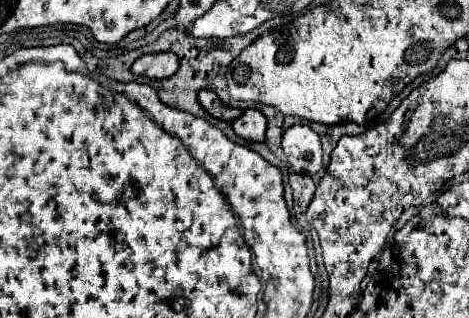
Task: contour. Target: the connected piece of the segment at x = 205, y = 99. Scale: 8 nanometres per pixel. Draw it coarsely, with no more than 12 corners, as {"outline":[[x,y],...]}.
{"outline":[[201,90],[199,102],[209,116],[233,122],[241,110],[225,106],[213,90]]}

